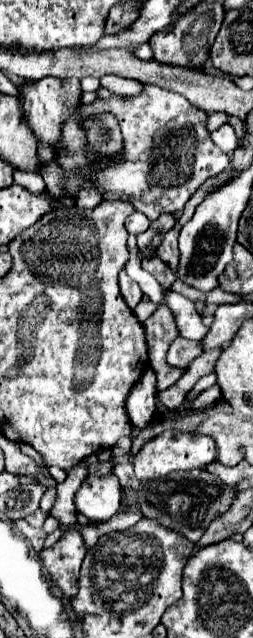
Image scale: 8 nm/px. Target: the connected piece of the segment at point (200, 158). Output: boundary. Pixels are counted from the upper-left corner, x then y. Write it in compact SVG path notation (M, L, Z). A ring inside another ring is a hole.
M145 84L143 92L133 98L119 98L113 100L95 100L93 104L83 104L79 110L81 116L91 118L99 116L103 112L115 114L119 120L125 146L123 152L127 156L127 162L115 164L101 174L93 176L91 180L77 182L71 176L73 168L79 166L95 166L103 158L95 158L93 154L85 152L85 132L79 126L79 118L69 120L63 126L63 148L57 154L59 164L69 172L67 182L67 196L71 192L71 198L75 198L79 188L85 186L97 186L103 190L103 196L107 200L127 200L135 204L139 212L143 212L149 220L157 220L165 212L181 212L187 200L195 194L195 190L209 178L221 174L229 166L229 156L219 152L219 148L211 142L209 132L205 130L207 114L193 104L189 104L187 98L181 94L163 90L159 86Z

